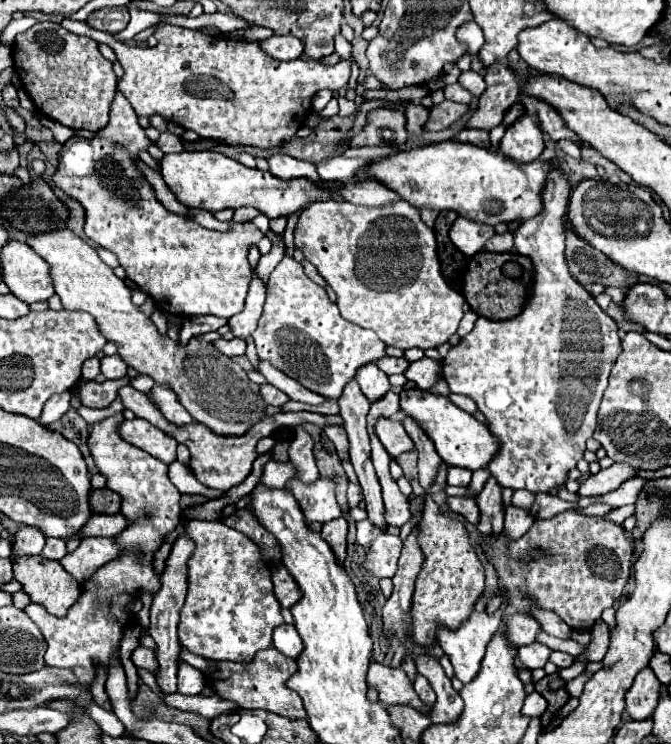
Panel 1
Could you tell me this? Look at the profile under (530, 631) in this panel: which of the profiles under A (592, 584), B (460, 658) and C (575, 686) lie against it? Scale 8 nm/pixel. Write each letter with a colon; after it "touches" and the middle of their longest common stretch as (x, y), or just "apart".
A: touches (520, 612)
B: touches (501, 617)
C: apart

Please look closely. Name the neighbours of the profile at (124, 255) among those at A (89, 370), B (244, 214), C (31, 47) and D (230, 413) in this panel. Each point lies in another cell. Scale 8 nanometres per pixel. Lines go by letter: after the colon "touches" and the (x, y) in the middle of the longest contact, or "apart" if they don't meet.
A: apart
B: touches (241, 222)
C: touches (109, 112)
D: touches (91, 242)

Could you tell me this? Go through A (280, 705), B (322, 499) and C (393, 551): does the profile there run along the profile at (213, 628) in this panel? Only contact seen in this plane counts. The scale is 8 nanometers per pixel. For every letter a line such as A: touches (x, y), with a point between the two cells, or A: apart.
A: touches (246, 662)
B: apart
C: apart

